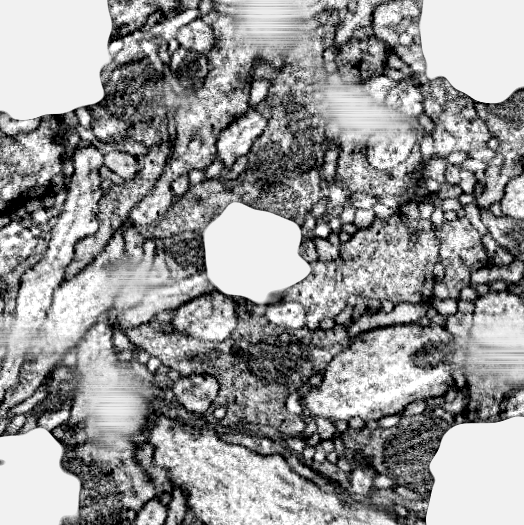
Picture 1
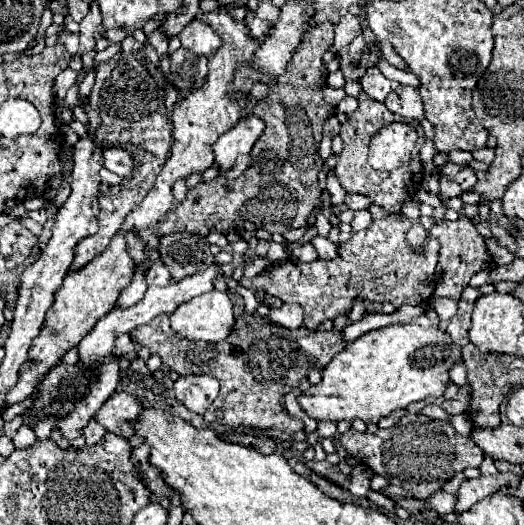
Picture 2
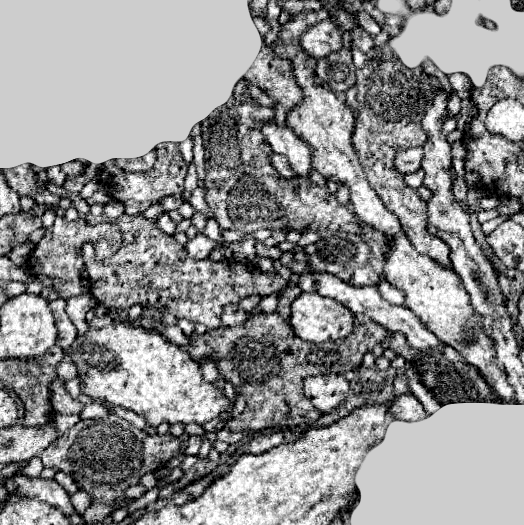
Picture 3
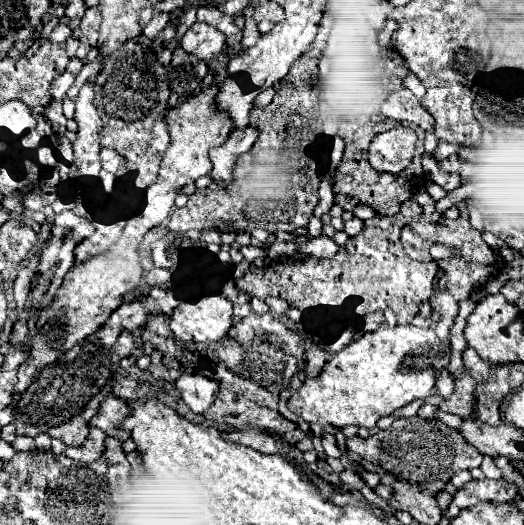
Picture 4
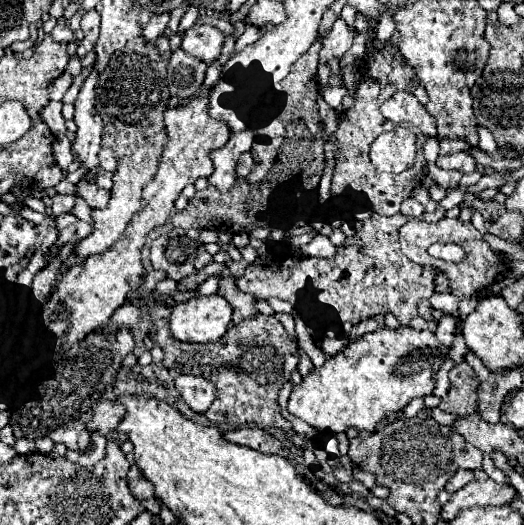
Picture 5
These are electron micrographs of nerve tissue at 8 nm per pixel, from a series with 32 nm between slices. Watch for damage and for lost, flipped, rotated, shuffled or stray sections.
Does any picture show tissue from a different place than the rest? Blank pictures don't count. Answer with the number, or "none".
none

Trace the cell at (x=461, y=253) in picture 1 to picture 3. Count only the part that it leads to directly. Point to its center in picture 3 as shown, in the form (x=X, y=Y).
(x=57, y=255)

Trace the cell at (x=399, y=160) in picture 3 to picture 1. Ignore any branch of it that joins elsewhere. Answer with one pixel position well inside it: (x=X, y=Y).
(x=125, y=165)

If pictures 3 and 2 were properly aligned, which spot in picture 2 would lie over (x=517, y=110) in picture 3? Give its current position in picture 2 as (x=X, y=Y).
(x=6, y=110)

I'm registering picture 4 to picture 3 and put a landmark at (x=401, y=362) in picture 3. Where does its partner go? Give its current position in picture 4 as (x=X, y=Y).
(x=122, y=362)

